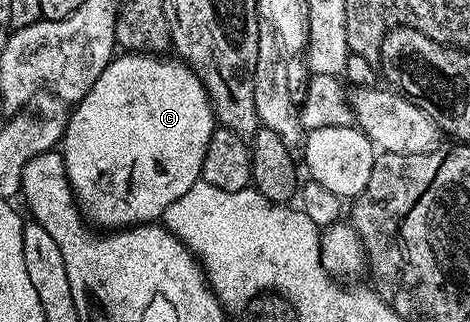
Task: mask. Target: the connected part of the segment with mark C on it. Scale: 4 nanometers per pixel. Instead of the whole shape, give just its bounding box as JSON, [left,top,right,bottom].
[62,52,218,232]

